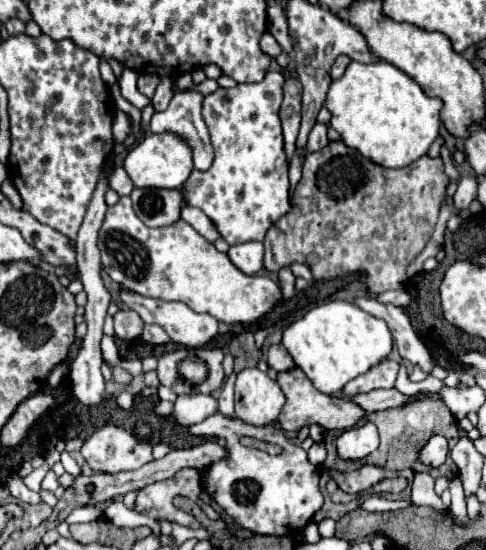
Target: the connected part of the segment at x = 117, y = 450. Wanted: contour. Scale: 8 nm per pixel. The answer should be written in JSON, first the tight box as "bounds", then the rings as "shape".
{"bounds":[81,425,153,473],"shape":[[[103,425],[91,433],[81,447],[81,455],[97,473],[133,471],[153,459],[149,441],[117,425]]]}

